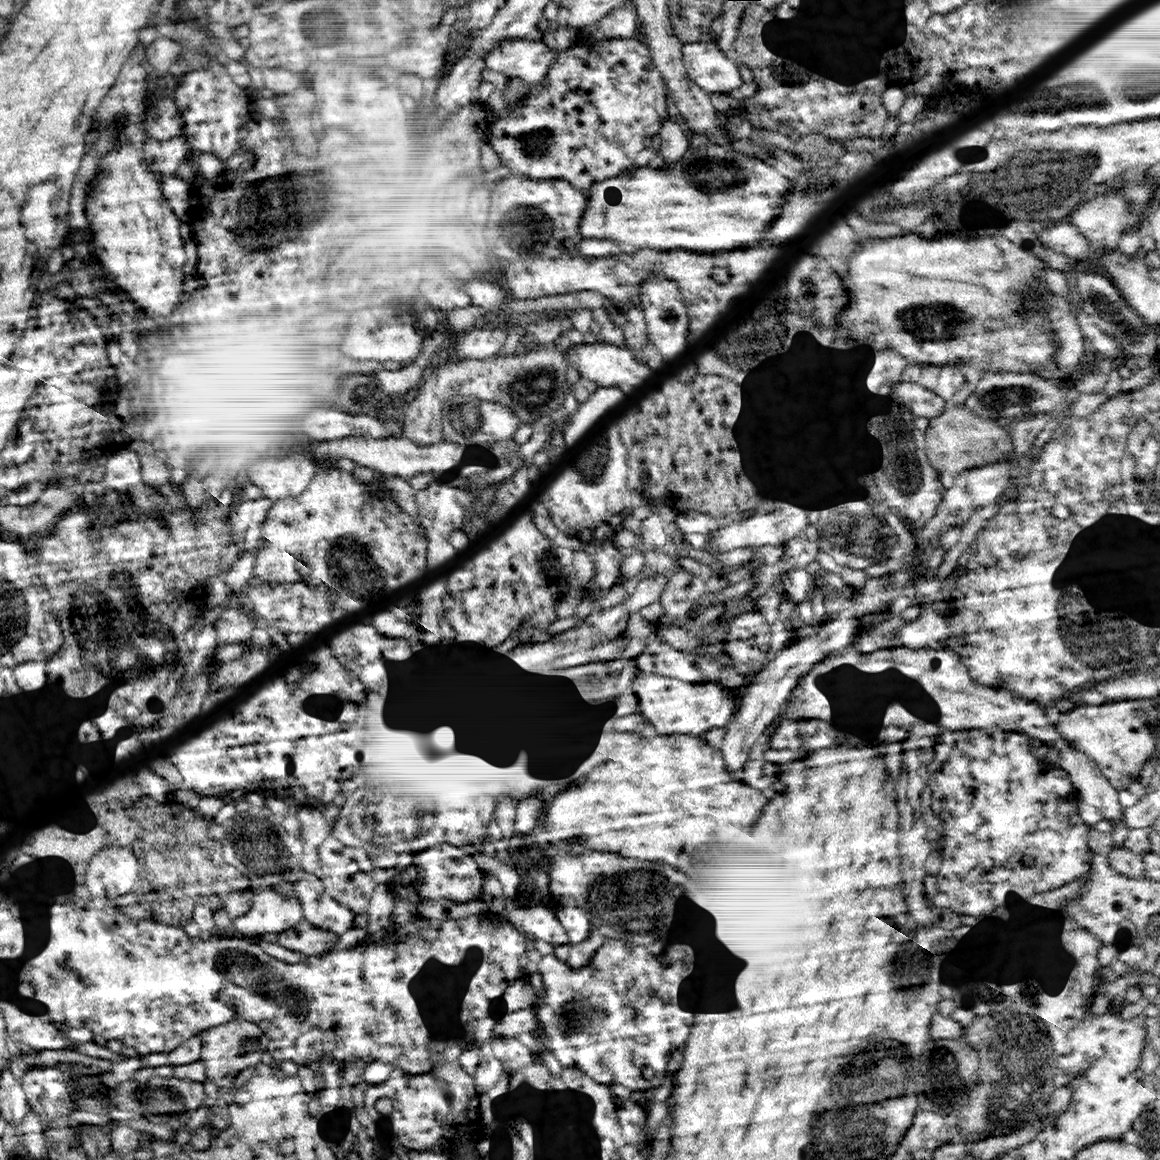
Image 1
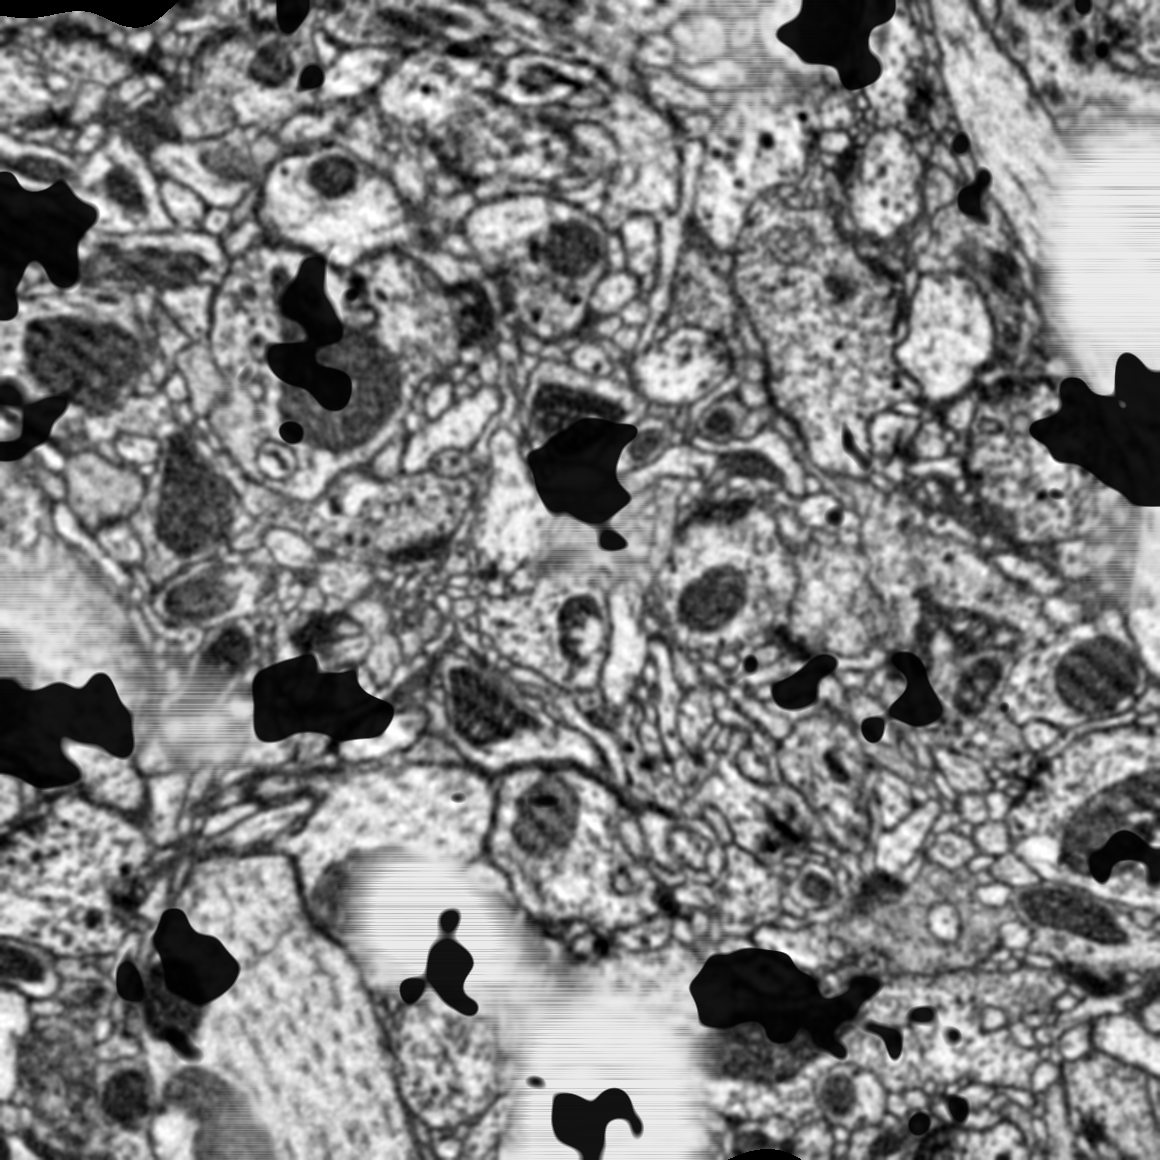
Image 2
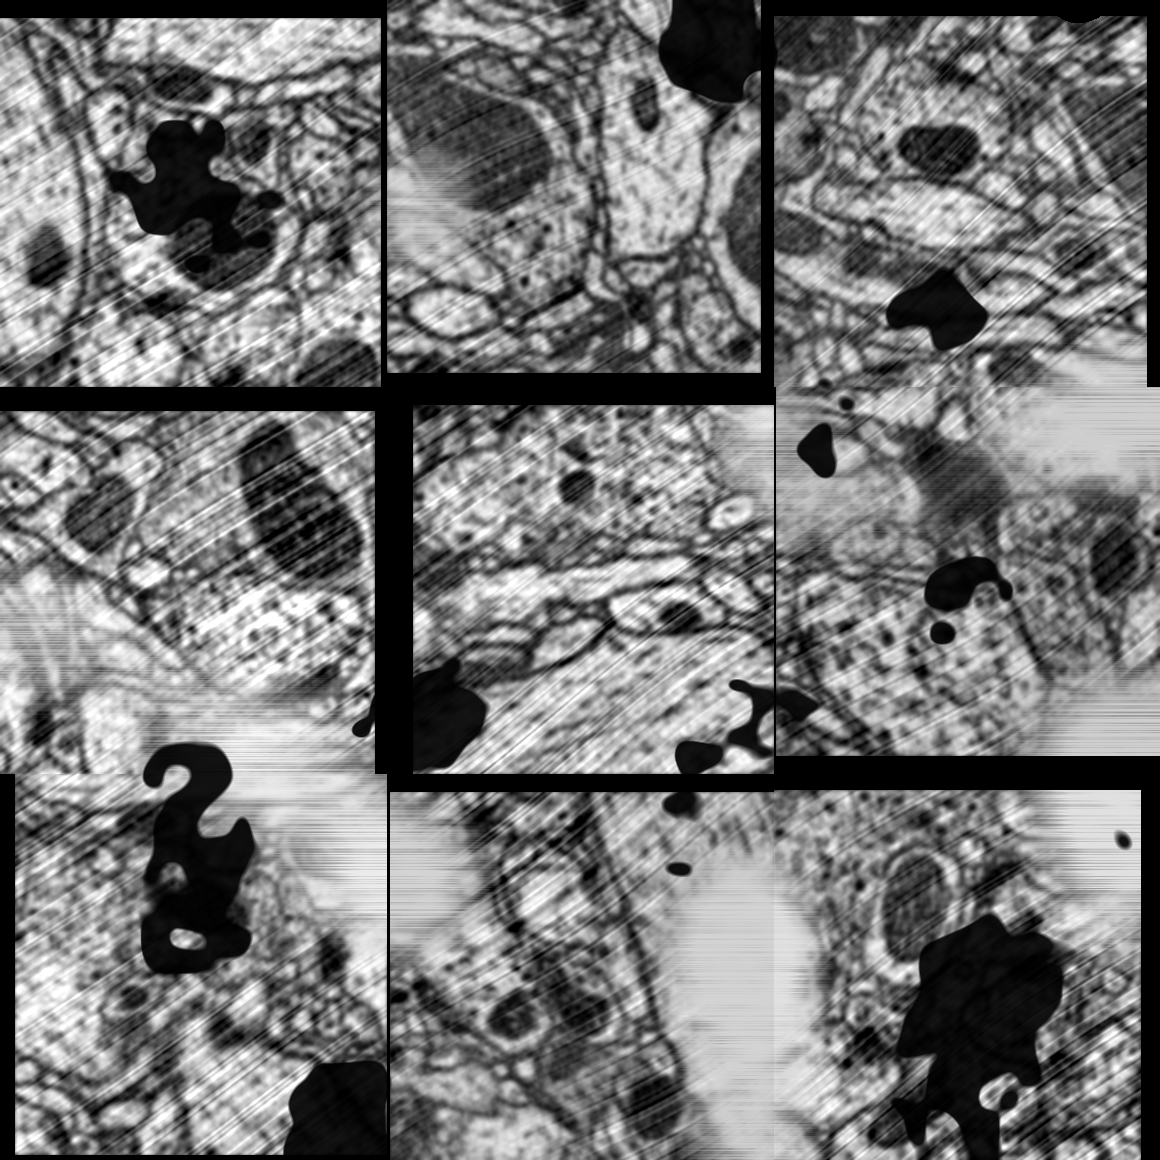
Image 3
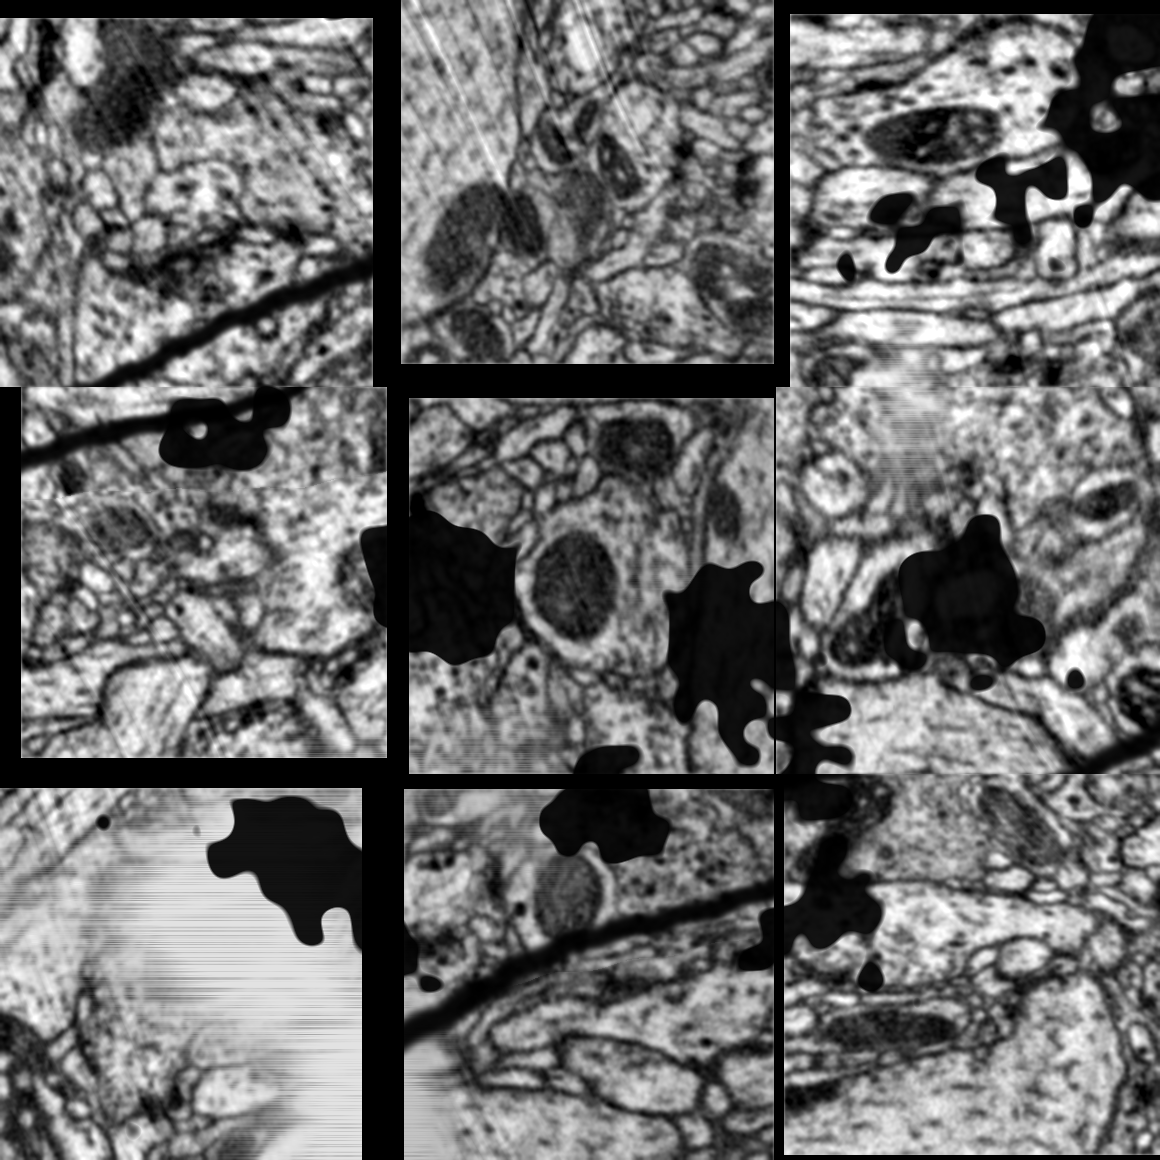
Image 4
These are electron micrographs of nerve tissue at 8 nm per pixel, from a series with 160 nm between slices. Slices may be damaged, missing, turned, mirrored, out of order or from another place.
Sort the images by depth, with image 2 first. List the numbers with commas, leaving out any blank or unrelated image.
2, 1, 4, 3

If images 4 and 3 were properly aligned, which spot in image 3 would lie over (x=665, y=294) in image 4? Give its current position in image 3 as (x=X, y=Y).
(x=461, y=1156)

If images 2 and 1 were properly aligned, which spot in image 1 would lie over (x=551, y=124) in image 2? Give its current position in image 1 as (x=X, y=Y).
(x=544, y=116)

